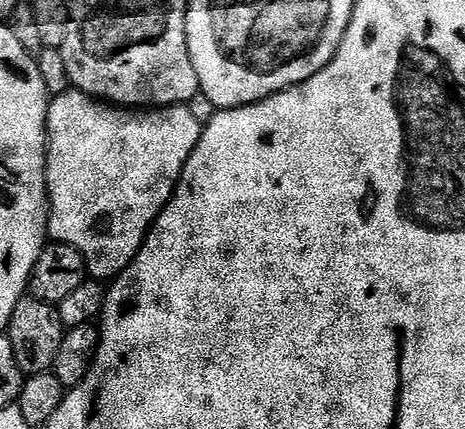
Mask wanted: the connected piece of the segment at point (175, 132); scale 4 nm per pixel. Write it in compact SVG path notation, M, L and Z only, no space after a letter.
M74 89L54 96L47 104L48 236L54 242L77 249L90 278L114 280L137 257L151 226L173 197L203 129L204 124L193 117L187 105L143 109L136 113Z

